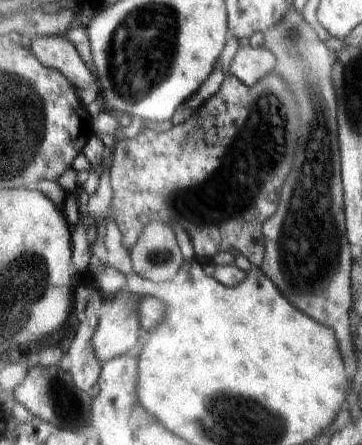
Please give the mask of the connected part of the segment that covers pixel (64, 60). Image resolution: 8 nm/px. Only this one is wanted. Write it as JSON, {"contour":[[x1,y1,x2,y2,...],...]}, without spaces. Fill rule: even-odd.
{"contour":[[64,36,31,38,30,48,45,68,61,72,73,86,87,89,97,83,95,73,85,66,75,46]]}

